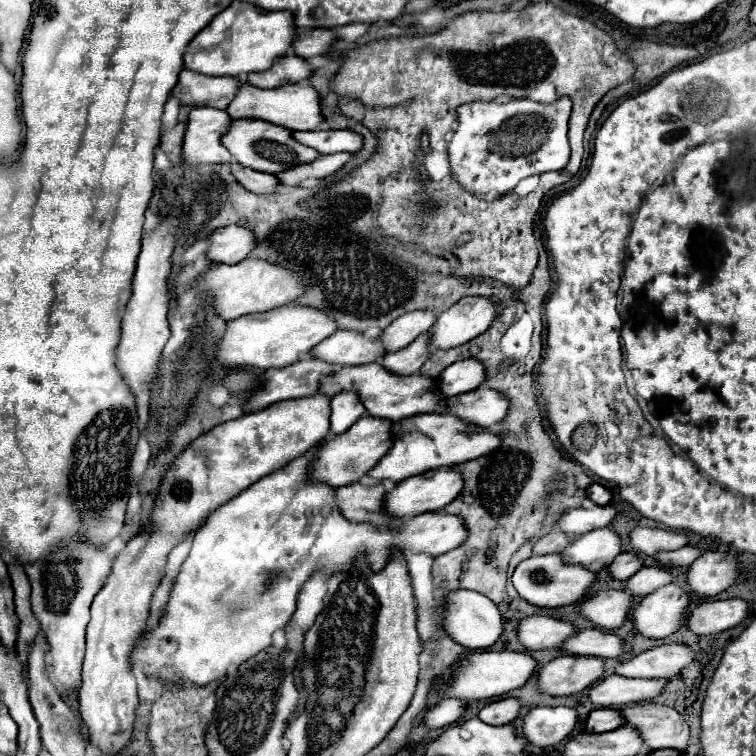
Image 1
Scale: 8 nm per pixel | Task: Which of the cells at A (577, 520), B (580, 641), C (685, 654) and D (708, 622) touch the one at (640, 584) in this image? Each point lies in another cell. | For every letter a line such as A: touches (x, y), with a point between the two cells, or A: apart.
A: apart
B: apart
C: apart
D: apart

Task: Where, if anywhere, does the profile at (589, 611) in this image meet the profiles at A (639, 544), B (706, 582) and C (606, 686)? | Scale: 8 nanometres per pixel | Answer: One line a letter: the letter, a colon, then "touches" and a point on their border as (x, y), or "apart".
A: apart
B: apart
C: apart

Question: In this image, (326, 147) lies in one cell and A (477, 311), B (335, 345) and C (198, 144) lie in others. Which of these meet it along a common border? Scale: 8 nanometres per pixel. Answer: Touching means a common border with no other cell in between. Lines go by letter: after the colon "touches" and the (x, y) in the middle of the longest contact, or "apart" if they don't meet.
A: apart
B: apart
C: apart

